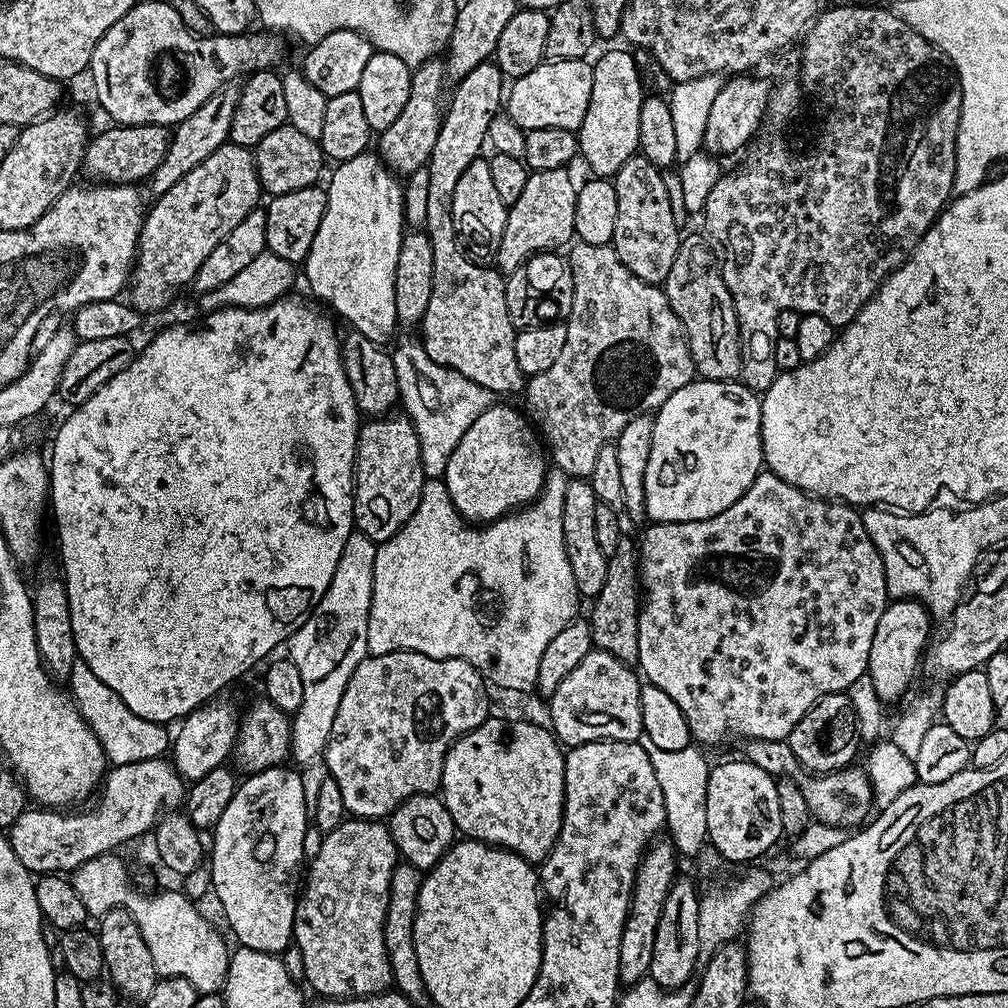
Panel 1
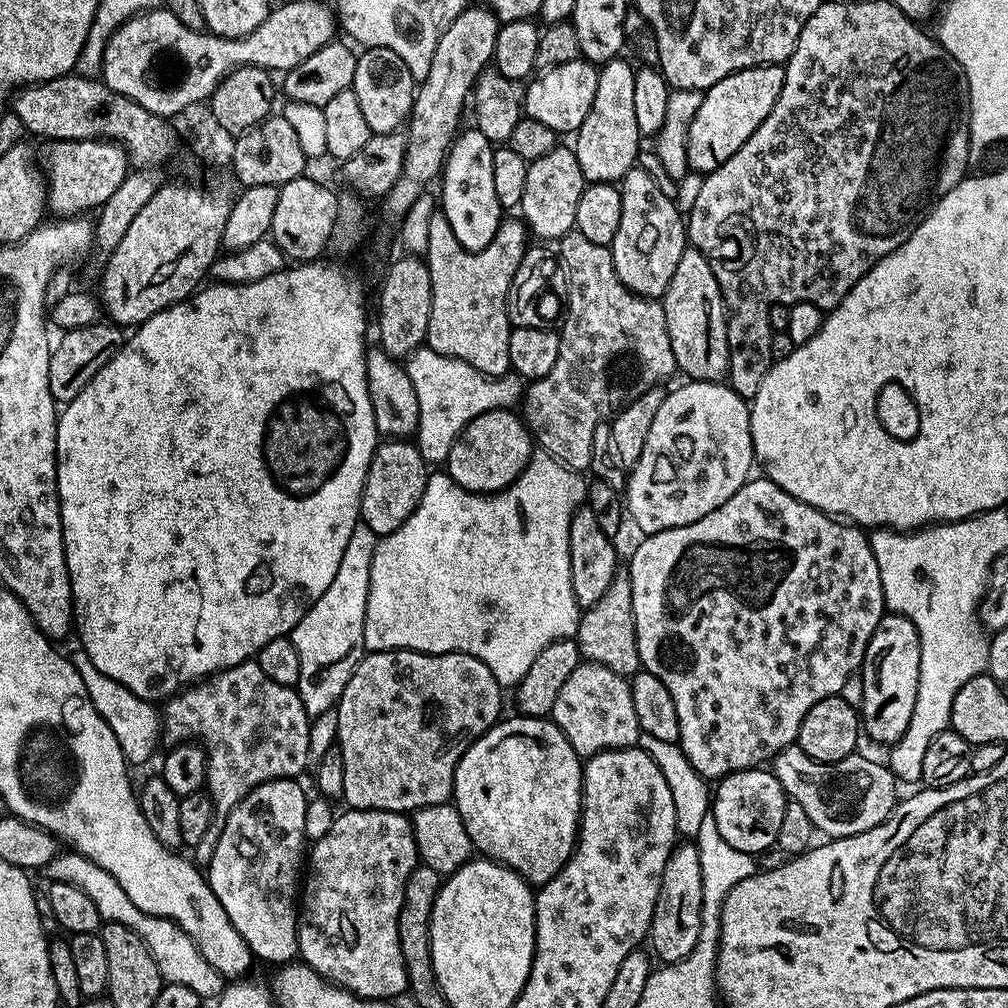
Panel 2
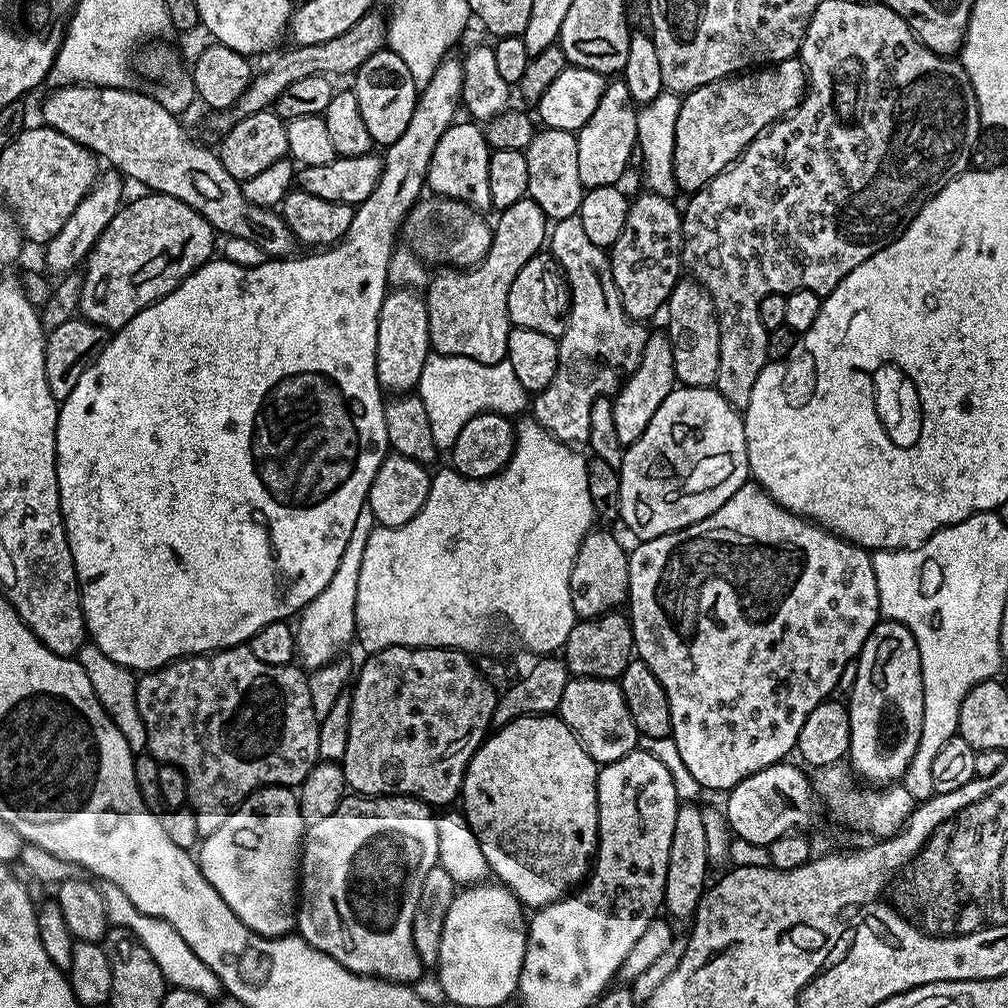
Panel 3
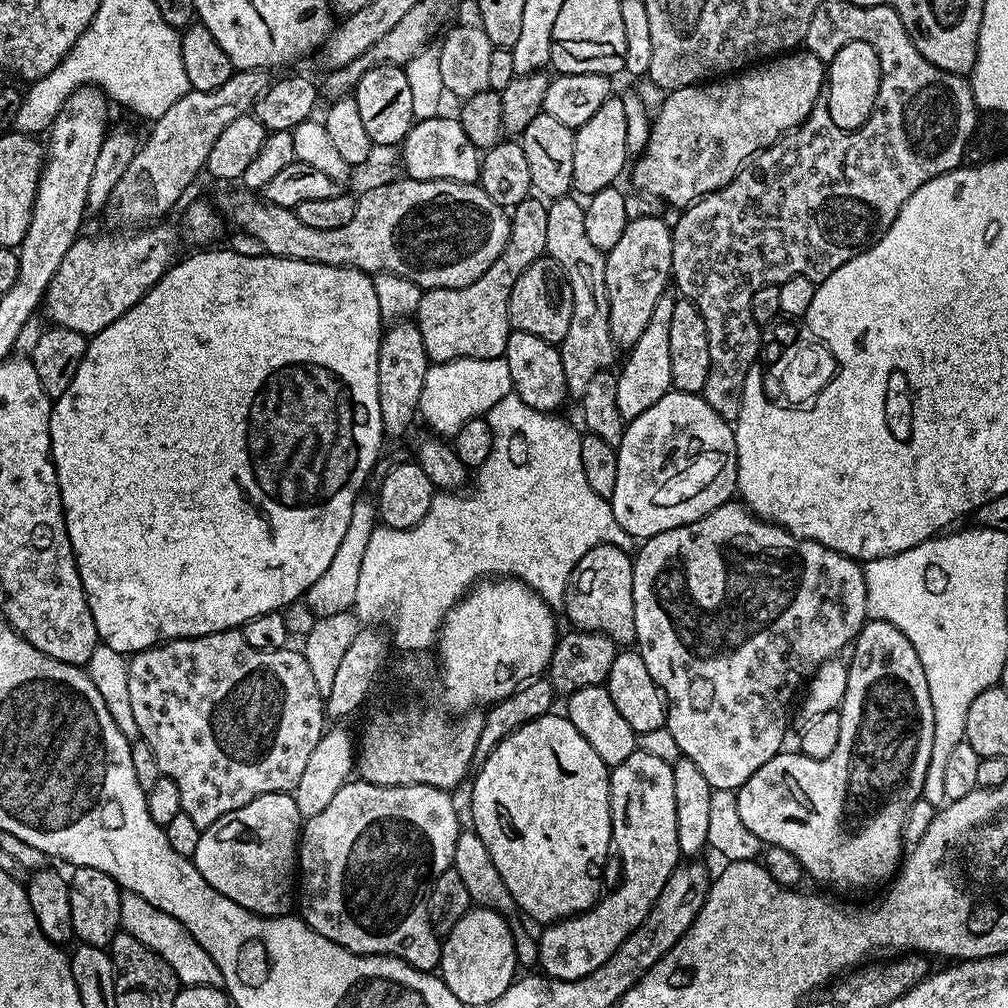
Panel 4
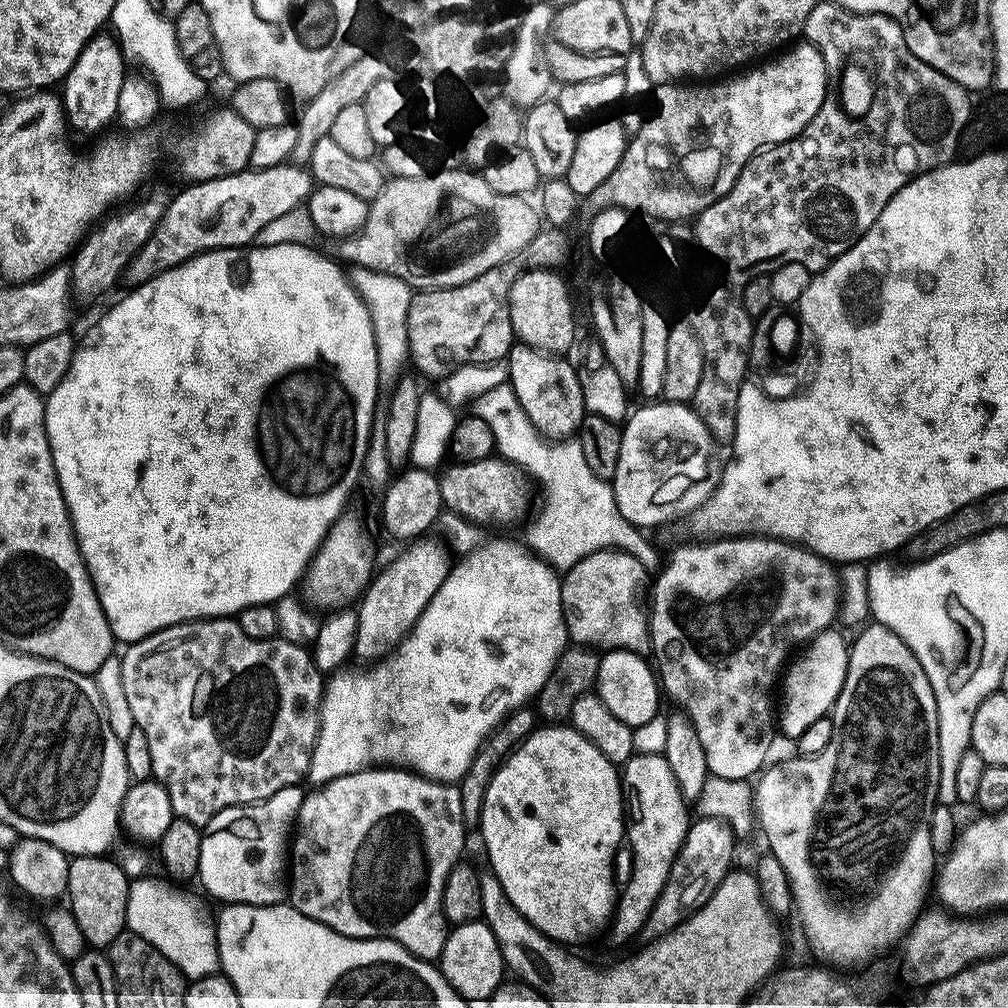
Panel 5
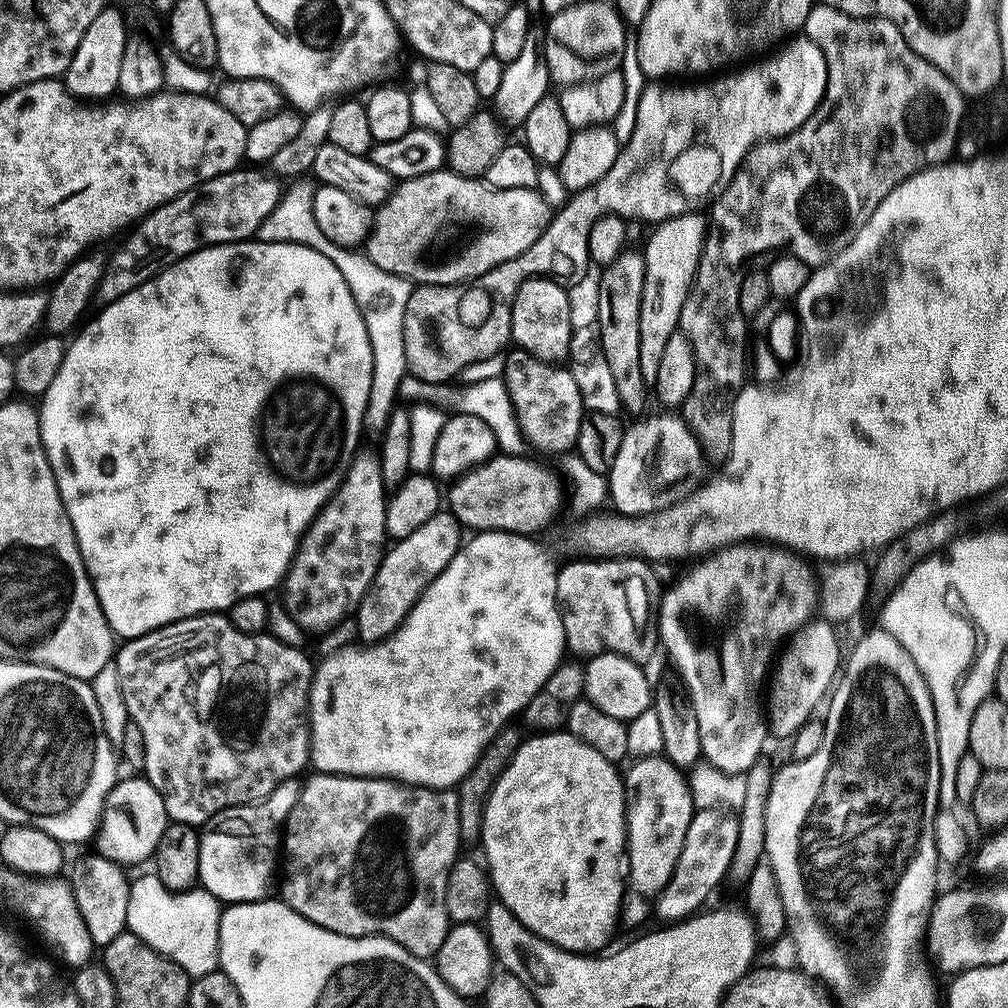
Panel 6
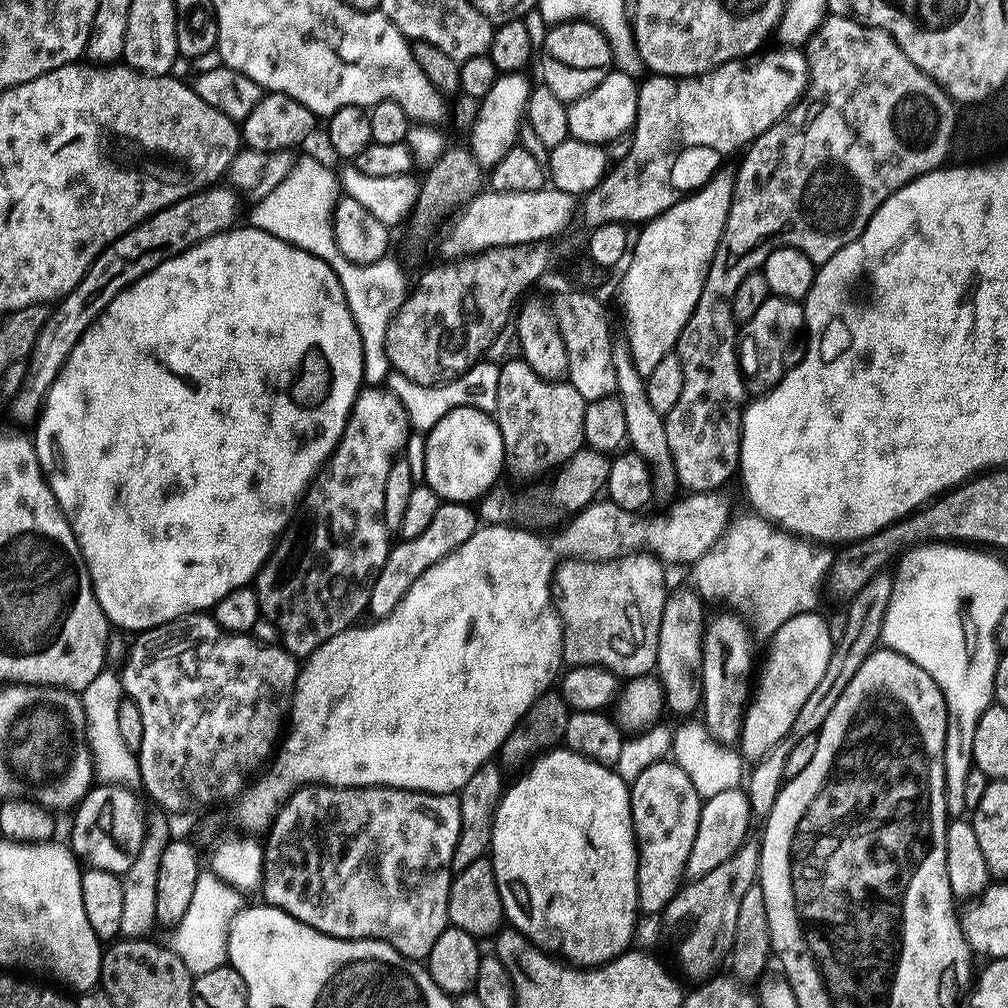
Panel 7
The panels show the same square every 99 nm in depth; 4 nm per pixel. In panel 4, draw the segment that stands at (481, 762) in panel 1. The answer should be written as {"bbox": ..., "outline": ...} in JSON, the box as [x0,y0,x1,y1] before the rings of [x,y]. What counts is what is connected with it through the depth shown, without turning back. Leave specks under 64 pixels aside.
{"bbox":[471,714,612,926],"outline":[[[549,714],[538,718],[534,722],[530,722],[526,726],[522,726],[514,734],[510,734],[498,747],[490,754],[490,758],[486,758],[486,762],[479,765],[480,772],[471,781],[472,784],[472,824],[471,827],[478,834],[478,838],[482,838],[482,842],[486,842],[486,850],[490,850],[490,858],[494,862],[494,866],[498,866],[498,874],[502,874],[502,882],[506,882],[506,890],[510,890],[510,894],[514,898],[517,909],[522,913],[525,912],[532,920],[541,920],[541,925],[547,926],[556,923],[558,920],[566,920],[570,916],[579,916],[580,913],[585,912],[587,908],[595,908],[596,901],[602,895],[602,887],[600,888],[600,879],[604,876],[604,863],[608,860],[608,852],[610,856],[610,849],[612,848],[612,815],[610,814],[610,790],[608,789],[608,778],[610,775],[609,765],[602,762],[602,758],[598,758],[598,754],[594,754],[594,749],[590,746],[590,742],[586,742],[586,738],[582,738],[582,734],[578,734],[578,730],[574,730],[574,726],[568,721],[567,715]]]}

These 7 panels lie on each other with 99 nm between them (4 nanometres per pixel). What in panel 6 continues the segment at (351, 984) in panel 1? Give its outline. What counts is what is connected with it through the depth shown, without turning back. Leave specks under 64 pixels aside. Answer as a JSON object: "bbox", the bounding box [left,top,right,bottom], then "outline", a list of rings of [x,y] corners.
{"bbox":[279,774,462,958],"outline":[[[312,774],[312,777],[310,777],[308,781],[306,779],[303,781],[300,793],[298,794],[298,802],[294,806],[294,810],[290,810],[290,814],[284,820],[282,829],[282,872],[284,868],[284,881],[280,884],[281,894],[279,893],[279,895],[282,897],[283,903],[289,904],[295,912],[302,914],[307,920],[319,926],[319,928],[325,928],[326,930],[337,932],[343,936],[384,936],[387,940],[392,940],[398,946],[402,946],[410,954],[414,954],[421,958],[432,958],[435,957],[437,950],[442,946],[442,942],[446,938],[446,934],[450,927],[448,911],[446,910],[446,882],[448,881],[448,875],[450,874],[453,864],[455,864],[458,859],[458,853],[456,853],[456,851],[458,851],[459,848],[462,848],[462,841],[460,839],[460,802],[455,791],[409,786],[387,778],[361,778],[358,776]]]}

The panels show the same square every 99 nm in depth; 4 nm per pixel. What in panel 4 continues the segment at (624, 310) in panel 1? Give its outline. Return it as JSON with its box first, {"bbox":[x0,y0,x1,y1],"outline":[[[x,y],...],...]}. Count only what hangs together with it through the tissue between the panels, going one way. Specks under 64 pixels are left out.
{"bbox":[546,195,618,397],"outline":[[[575,195],[555,197],[546,214],[547,255],[564,272],[572,291],[572,317],[566,338],[558,345],[562,370],[566,370],[566,386],[573,397],[583,396],[590,380],[600,372],[609,371],[617,363],[618,345],[610,334],[610,304],[606,294],[605,253],[590,243],[586,235],[584,204]]]}

